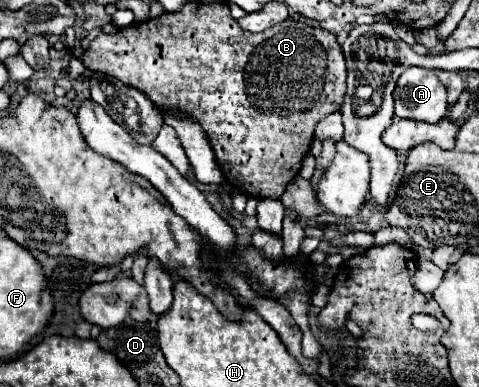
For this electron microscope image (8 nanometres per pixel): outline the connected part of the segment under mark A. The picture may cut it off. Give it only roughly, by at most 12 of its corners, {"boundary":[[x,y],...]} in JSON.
{"boundary":[[434,70],[402,72],[394,88],[398,118],[438,122],[448,110]]}

